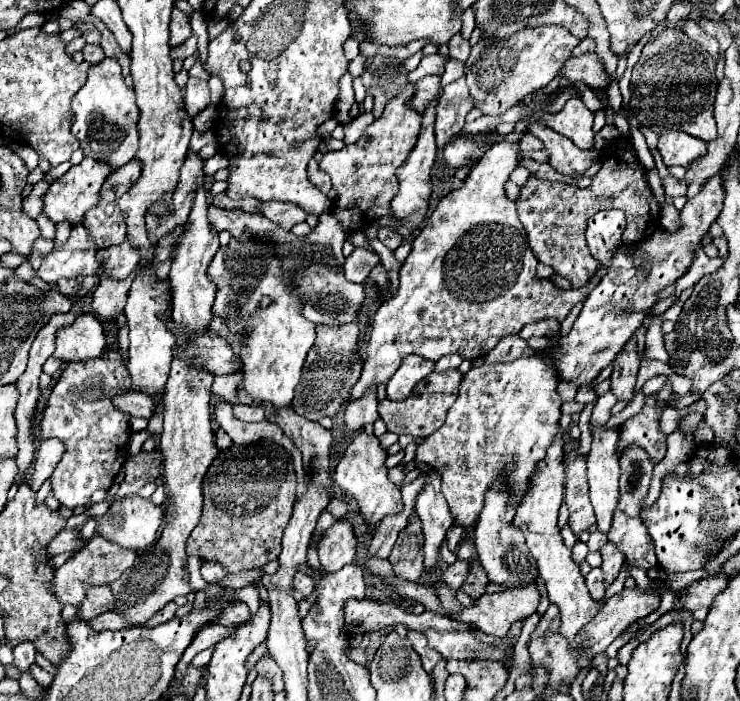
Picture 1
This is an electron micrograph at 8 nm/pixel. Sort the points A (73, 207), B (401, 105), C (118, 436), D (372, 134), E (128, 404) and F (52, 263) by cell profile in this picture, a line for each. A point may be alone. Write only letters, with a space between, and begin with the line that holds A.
A
B D
C
E
F

